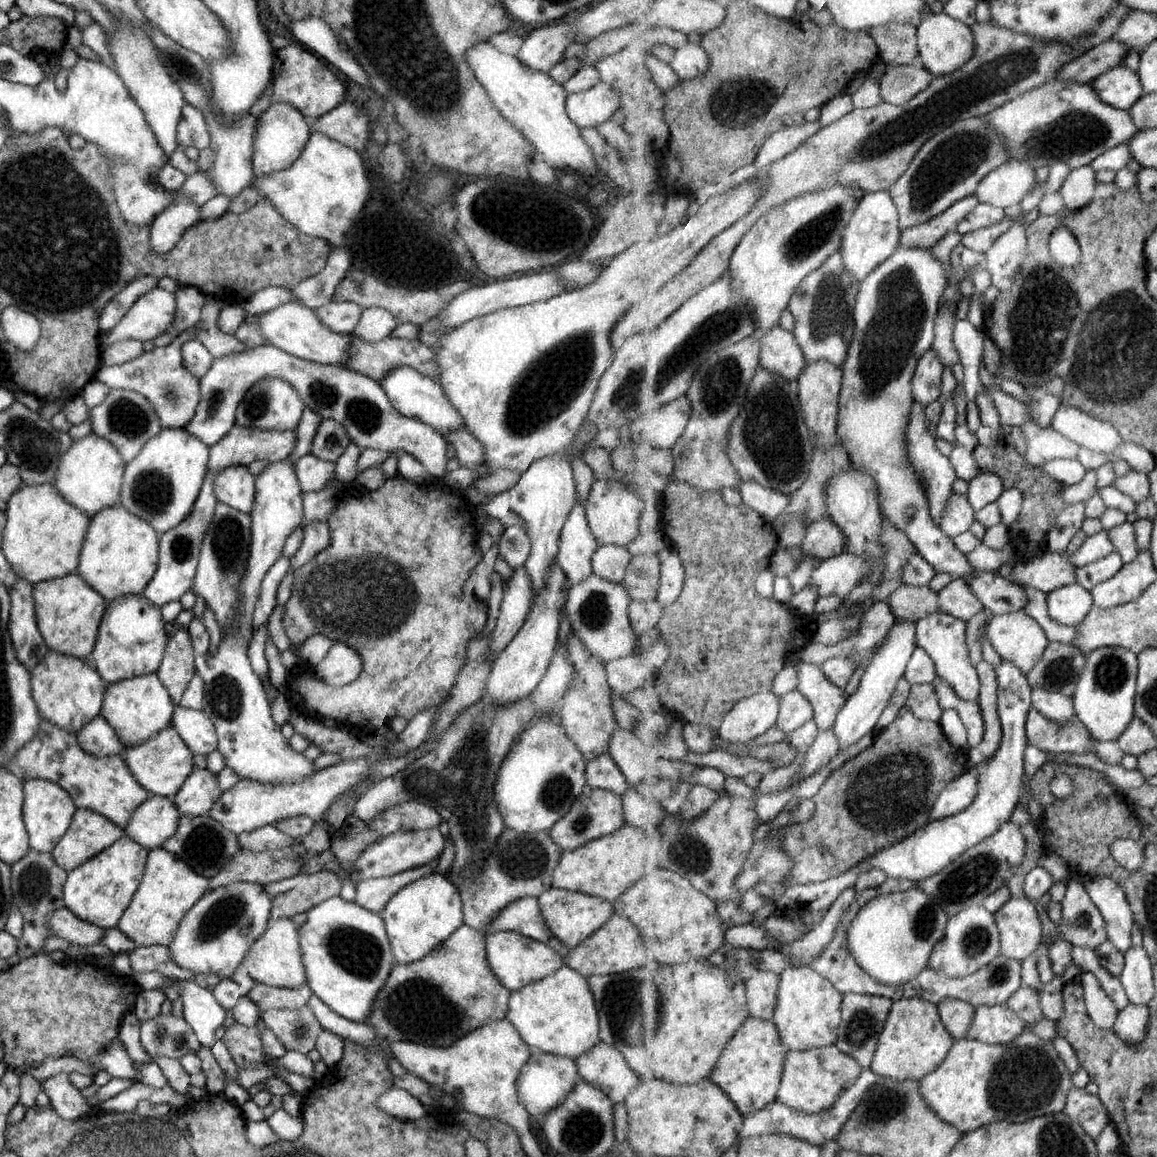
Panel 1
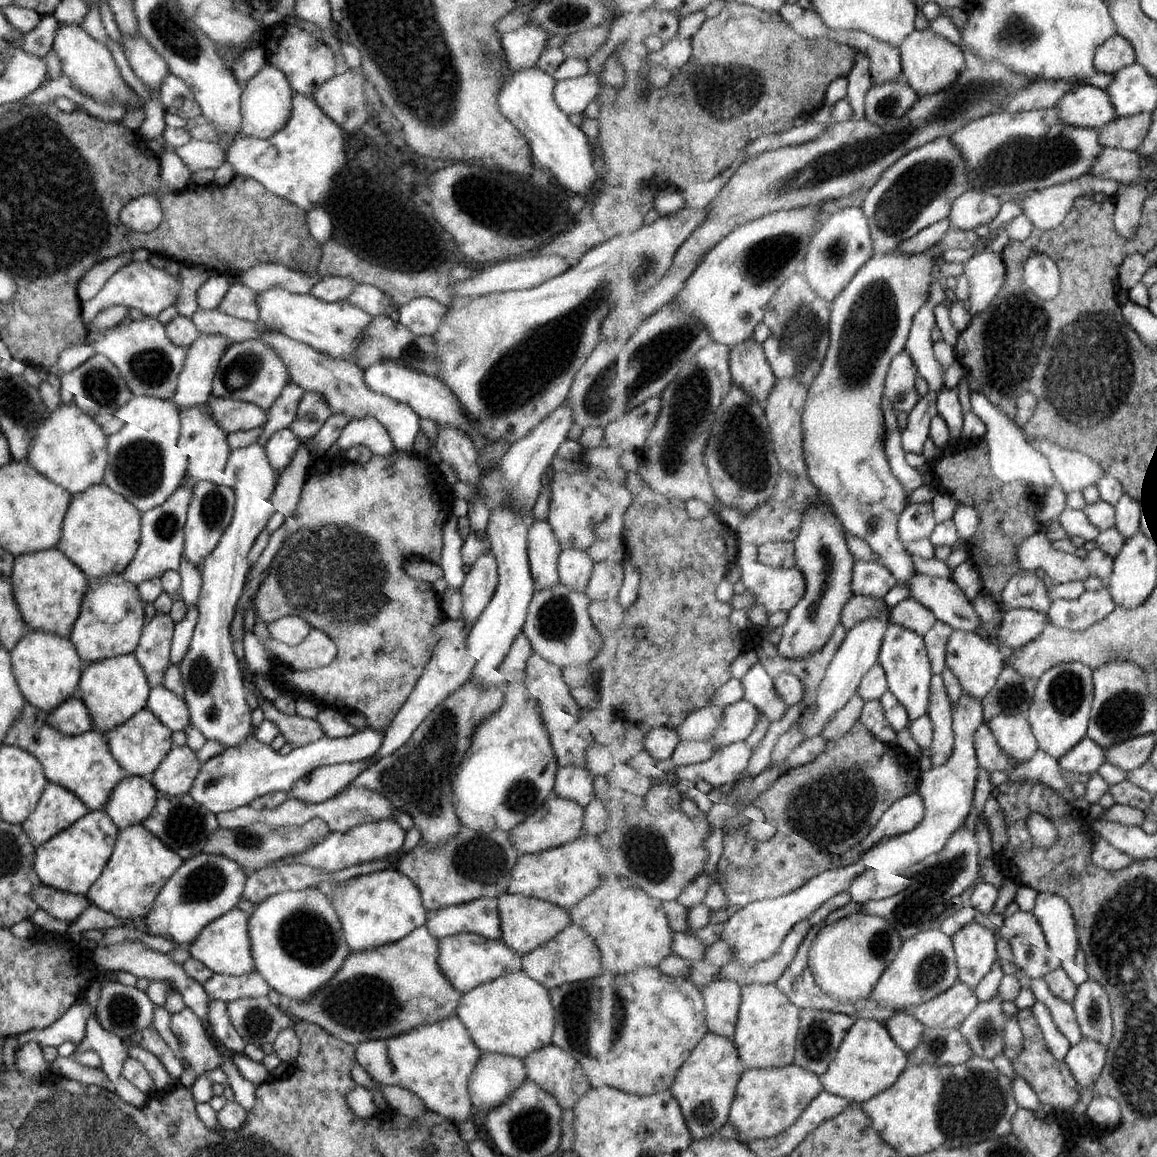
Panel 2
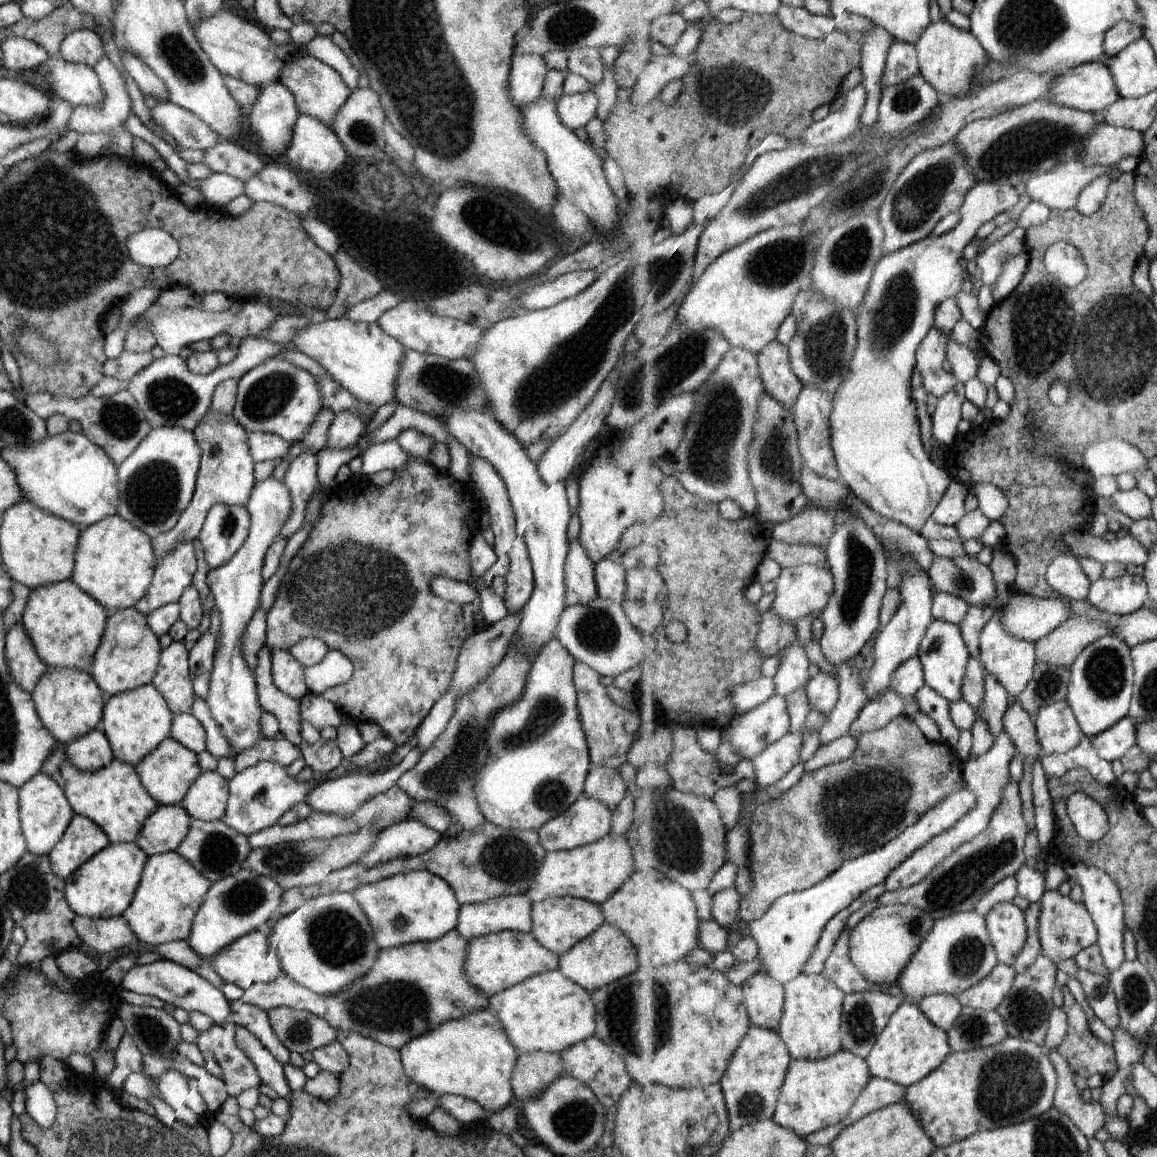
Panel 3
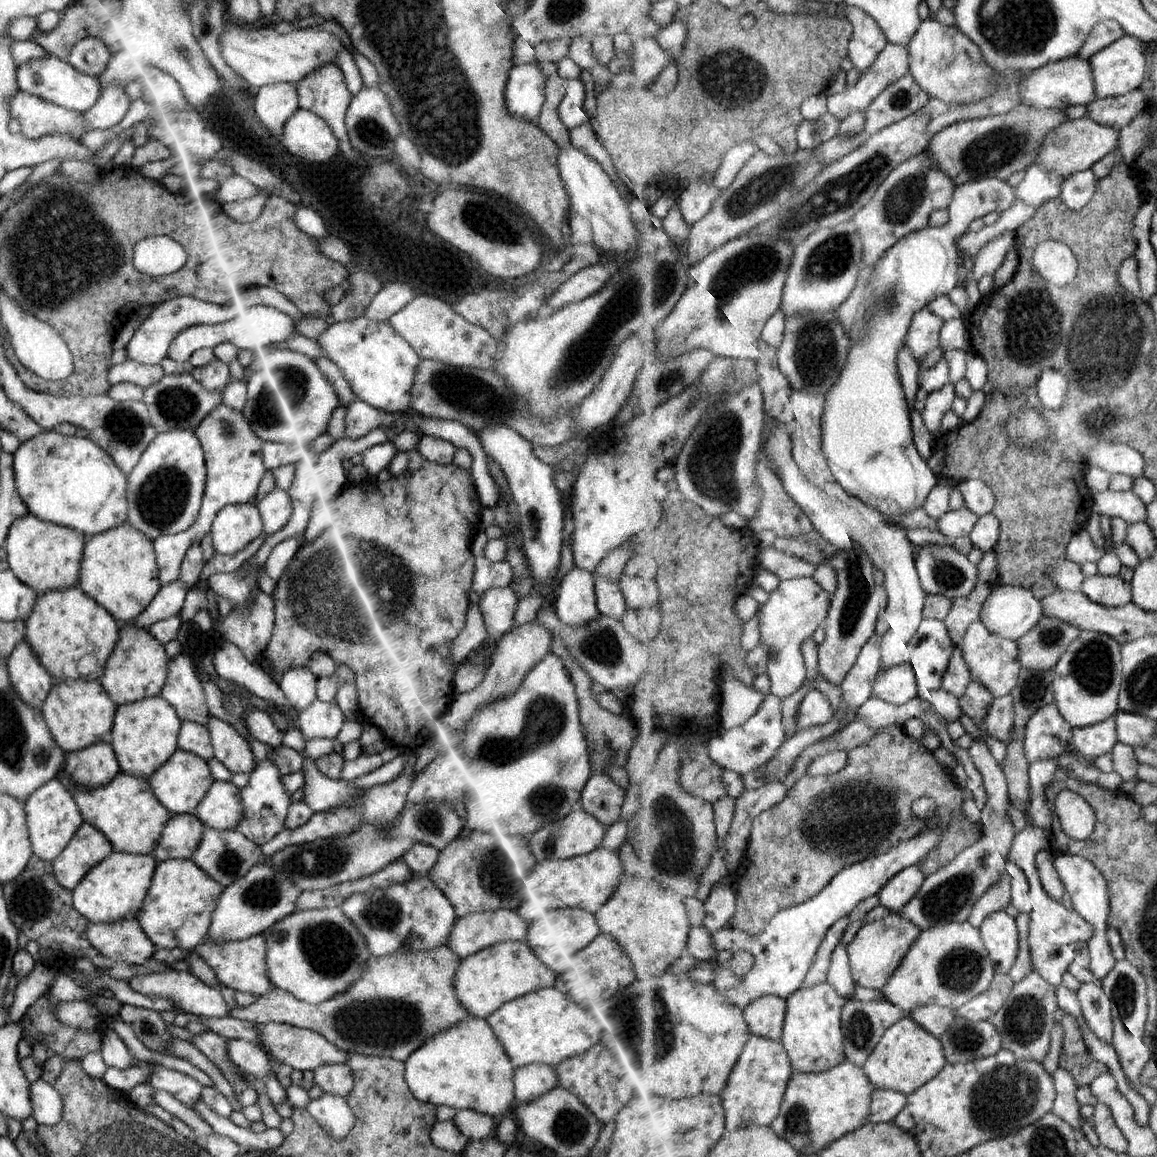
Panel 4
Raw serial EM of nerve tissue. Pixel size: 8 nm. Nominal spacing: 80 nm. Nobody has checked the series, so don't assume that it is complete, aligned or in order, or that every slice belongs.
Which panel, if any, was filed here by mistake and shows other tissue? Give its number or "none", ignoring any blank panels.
none

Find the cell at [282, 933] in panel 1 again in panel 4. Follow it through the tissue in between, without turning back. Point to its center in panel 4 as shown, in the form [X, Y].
[241, 966]

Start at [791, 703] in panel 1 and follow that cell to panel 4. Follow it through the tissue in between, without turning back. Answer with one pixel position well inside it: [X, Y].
[744, 750]

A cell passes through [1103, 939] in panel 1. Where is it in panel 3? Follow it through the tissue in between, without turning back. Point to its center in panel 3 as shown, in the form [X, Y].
[1066, 928]

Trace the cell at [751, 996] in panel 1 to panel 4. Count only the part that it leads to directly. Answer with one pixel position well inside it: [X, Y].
[767, 1018]

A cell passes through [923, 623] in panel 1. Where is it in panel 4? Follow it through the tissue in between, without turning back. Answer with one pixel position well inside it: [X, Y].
[929, 655]

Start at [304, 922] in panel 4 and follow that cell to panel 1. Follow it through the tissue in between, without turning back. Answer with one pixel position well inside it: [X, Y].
[346, 951]

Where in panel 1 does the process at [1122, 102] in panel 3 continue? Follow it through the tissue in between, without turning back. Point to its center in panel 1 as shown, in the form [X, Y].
[1155, 110]

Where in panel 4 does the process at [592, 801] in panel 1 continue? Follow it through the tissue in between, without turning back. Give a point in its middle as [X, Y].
[578, 834]

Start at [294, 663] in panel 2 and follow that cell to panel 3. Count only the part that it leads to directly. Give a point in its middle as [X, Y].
[333, 670]

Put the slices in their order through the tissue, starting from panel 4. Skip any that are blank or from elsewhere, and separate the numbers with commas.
4, 3, 2, 1

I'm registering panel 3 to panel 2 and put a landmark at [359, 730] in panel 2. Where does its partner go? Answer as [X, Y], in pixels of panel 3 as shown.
[383, 745]

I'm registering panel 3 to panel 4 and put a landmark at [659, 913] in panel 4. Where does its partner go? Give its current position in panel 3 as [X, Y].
[660, 905]

